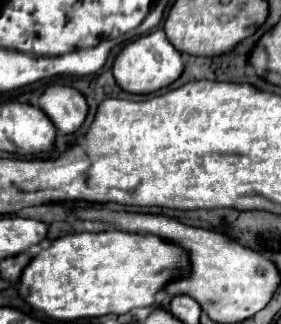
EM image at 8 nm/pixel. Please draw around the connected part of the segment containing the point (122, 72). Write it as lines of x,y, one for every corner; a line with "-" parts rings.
158,29
158,31
152,31
132,43
128,43
116,55
114,65
112,65
112,75
124,91
136,93
136,95
148,95
148,93
156,93
164,87
168,87
170,83
174,83
182,75
182,69
184,69
182,55
172,47
172,43
168,43
164,31

